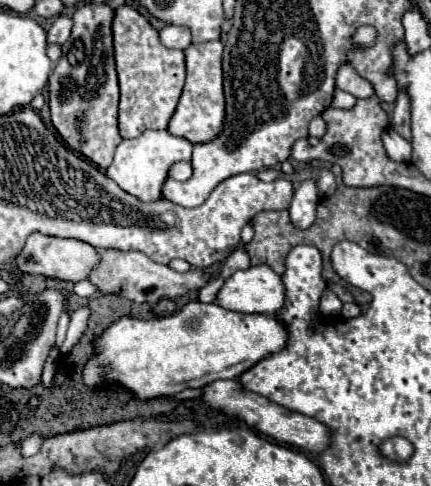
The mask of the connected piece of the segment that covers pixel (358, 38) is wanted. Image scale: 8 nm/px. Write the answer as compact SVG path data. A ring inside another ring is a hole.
M361 27L361 29L357 29L355 31L355 43L357 45L371 45L371 43L375 43L375 29L373 27Z

